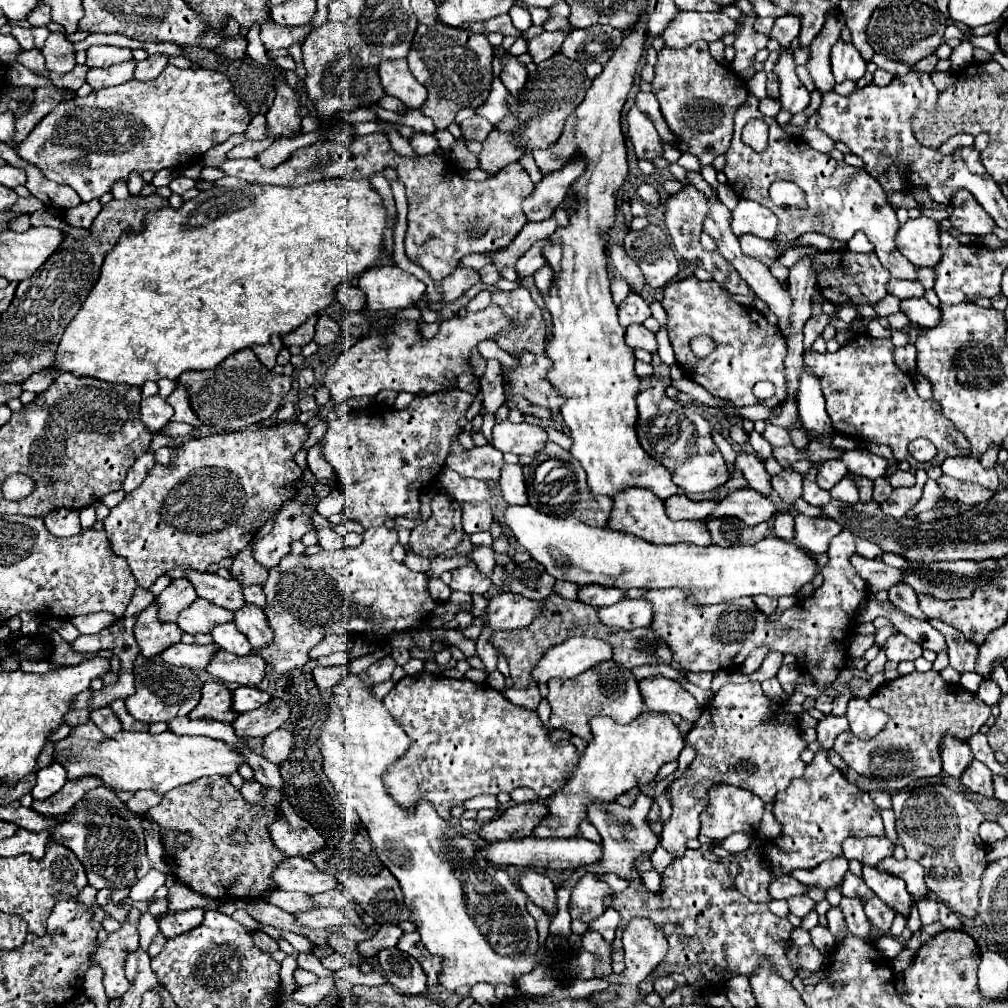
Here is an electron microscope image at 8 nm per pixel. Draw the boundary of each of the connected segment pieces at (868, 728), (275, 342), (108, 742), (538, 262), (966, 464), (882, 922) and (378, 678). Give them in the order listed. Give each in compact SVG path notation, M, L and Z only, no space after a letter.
M852 698L848 702L846 718L850 720L850 730L864 740L876 736L888 722L888 714L884 714L882 710L870 708L866 698Z
M272 336L272 340L268 342L268 344L264 344L264 346L252 346L252 350L254 350L254 354L258 356L258 360L268 368L268 370L272 370L274 366L276 366L276 356L278 356L278 352L284 348L284 344L282 344L282 340L280 340L280 336Z
M86 722L74 726L64 740L56 742L54 762L60 762L66 768L68 778L98 776L108 788L128 792L152 790L164 794L202 776L218 774L228 778L246 764L246 758L226 742L208 736L178 736L166 730L158 736L148 732L118 732L114 738L108 738L94 726L94 722Z
M542 240L540 244L534 244L524 256L520 256L520 260L516 262L520 276L530 276L530 274L534 274L536 270L540 270L546 264L544 254L542 254L542 248L548 246L548 244L550 244L548 240Z
M948 458L942 462L942 472L946 476L970 484L979 484L992 490L996 490L999 483L995 469L985 469L978 460L972 458Z
M872 896L870 900L866 900L864 912L866 912L868 920L870 920L874 926L878 926L878 928L882 928L882 930L888 930L888 928L892 926L894 912L892 912L892 908L888 908L878 896Z
M386 656L386 658L382 658L380 662L372 664L372 666L366 670L364 676L372 682L372 686L376 686L376 684L380 684L380 682L386 682L386 680L392 676L394 666L396 666L396 662L392 660L392 656Z

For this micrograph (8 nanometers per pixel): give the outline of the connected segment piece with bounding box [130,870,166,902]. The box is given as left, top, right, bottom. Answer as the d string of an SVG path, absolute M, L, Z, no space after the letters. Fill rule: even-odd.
M150 870L142 880L138 880L138 882L132 886L130 898L132 898L134 902L138 902L138 900L150 900L150 898L154 896L154 892L164 884L164 880L166 880L166 876L164 876L162 872Z

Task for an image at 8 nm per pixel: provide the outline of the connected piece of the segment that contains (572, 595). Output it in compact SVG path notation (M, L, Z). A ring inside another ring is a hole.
M557 580L553 590L562 598L577 600L578 586L568 581Z

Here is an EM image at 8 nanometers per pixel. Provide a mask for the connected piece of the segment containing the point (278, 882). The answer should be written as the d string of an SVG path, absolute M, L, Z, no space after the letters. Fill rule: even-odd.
M286 858L272 872L272 884L282 890L298 890L304 894L318 894L332 890L338 880L330 874L320 872L308 858Z

